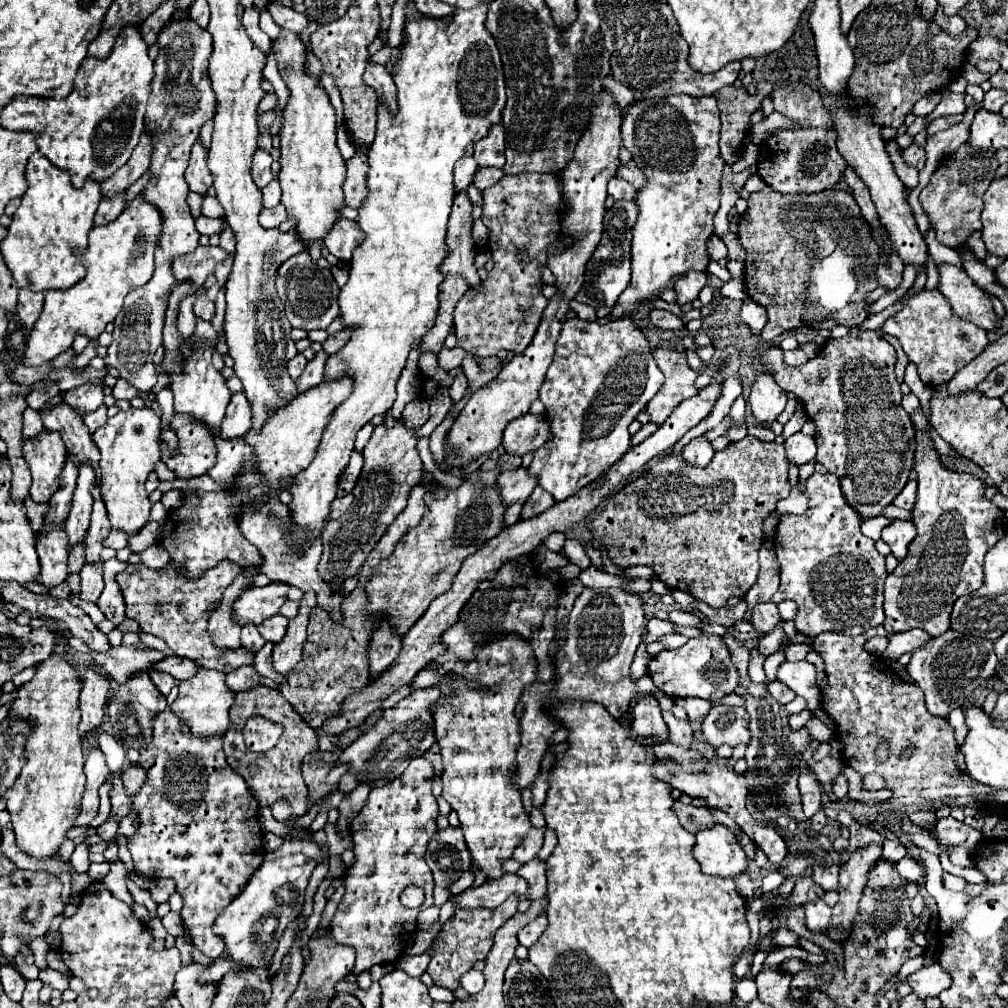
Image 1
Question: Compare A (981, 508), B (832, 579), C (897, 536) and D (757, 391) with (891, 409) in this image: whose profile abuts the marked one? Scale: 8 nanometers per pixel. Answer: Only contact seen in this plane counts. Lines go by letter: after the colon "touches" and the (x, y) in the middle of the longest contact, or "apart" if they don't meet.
A: touches (915, 440)
B: touches (852, 507)
C: touches (884, 528)
D: touches (774, 379)

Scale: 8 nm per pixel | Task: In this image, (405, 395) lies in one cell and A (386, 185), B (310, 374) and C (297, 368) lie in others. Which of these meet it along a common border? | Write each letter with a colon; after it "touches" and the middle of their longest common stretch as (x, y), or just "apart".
A: touches (401, 373)
B: apart
C: apart

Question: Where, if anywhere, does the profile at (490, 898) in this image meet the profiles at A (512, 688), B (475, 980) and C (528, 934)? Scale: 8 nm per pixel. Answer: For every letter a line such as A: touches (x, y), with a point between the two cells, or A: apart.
A: touches (496, 877)
B: apart
C: apart

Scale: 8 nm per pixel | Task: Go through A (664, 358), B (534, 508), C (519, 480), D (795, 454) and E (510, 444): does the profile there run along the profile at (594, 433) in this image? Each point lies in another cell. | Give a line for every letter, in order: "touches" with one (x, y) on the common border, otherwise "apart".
A: touches (663, 379)
B: touches (547, 491)
C: touches (534, 474)
D: apart
E: touches (551, 432)

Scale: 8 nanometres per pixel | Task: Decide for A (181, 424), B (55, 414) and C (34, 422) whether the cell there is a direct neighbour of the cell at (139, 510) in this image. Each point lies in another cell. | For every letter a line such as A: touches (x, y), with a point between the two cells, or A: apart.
A: touches (160, 447)
B: touches (97, 451)
C: apart

